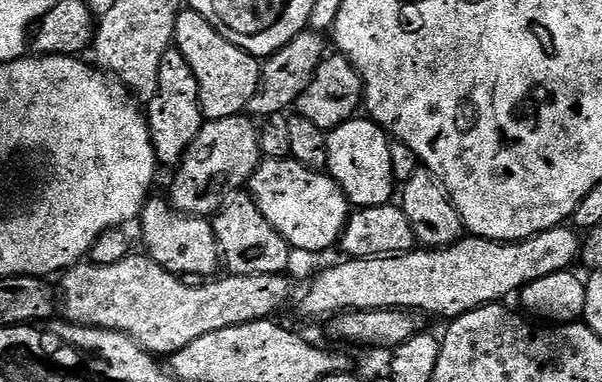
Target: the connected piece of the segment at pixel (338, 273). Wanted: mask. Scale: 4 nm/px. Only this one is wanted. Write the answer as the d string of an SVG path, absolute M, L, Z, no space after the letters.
M560 225L554 230L546 230L542 234L538 234L535 238L528 238L524 242L493 242L487 238L475 238L473 236L464 236L460 241L455 242L453 246L447 246L441 250L432 250L429 248L415 248L409 254L397 254L395 258L351 258L342 260L339 266L334 266L331 270L326 270L314 283L310 286L310 291L302 298L302 314L306 318L323 318L329 320L339 314L344 314L348 310L405 310L407 312L419 312L423 310L426 314L435 314L438 318L446 318L445 320L453 320L459 318L461 314L467 314L473 310L478 310L481 306L493 306L501 303L502 298L506 298L509 294L517 295L530 282L540 280L544 276L552 276L561 270L570 270L573 262L577 263L580 258L580 238L573 229L565 225Z

